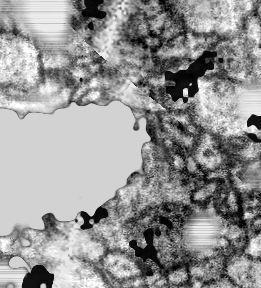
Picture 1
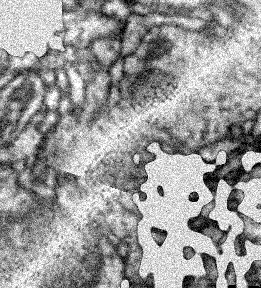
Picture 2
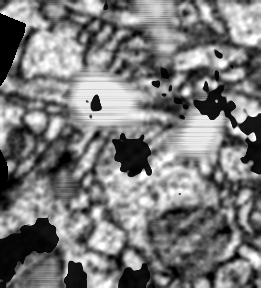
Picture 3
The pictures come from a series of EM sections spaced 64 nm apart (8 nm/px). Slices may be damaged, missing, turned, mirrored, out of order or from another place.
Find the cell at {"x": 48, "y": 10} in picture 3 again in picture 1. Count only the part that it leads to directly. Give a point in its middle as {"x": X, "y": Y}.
{"x": 53, "y": 61}

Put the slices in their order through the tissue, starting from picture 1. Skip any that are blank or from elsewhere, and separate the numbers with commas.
1, 3, 2

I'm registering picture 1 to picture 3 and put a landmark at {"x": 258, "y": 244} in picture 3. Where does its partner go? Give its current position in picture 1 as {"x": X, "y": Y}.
{"x": 237, "y": 236}

